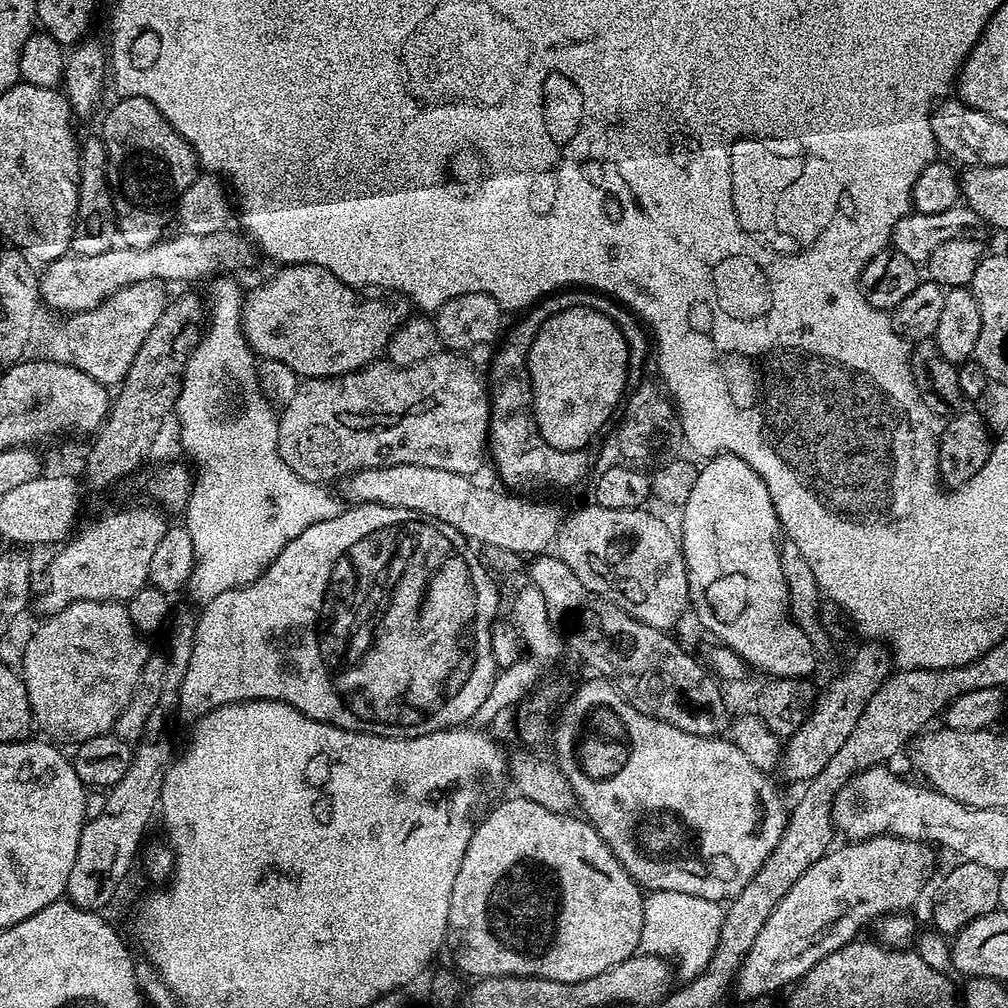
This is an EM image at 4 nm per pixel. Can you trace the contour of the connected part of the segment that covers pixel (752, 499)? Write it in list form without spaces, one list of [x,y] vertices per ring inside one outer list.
[[[717,454],[707,461],[705,468],[701,467],[698,471],[698,482],[694,482],[694,490],[690,493],[690,498],[682,505],[684,517],[680,520],[678,527],[678,539],[680,541],[680,550],[684,553],[684,569],[687,572],[687,603],[696,611],[696,620],[715,638],[721,645],[728,647],[738,654],[749,669],[757,668],[760,672],[769,672],[769,677],[777,680],[799,680],[801,678],[811,677],[812,671],[816,668],[817,651],[814,644],[808,639],[807,633],[803,631],[801,625],[794,619],[790,611],[788,583],[785,580],[784,572],[781,568],[780,551],[781,545],[776,540],[776,535],[781,535],[782,529],[780,520],[776,517],[774,502],[770,498],[770,490],[766,490],[766,482],[757,472],[744,460],[737,456],[727,454]]]

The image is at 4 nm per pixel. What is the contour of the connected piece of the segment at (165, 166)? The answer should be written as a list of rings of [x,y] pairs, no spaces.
[[[126,96],[117,99],[117,104],[109,110],[104,116],[104,132],[102,131],[102,139],[106,146],[106,154],[108,155],[108,179],[111,187],[114,189],[114,203],[116,206],[116,222],[118,225],[118,236],[125,245],[130,248],[153,247],[160,241],[165,239],[164,231],[168,228],[168,223],[173,223],[174,209],[177,207],[181,194],[191,183],[198,177],[198,161],[196,151],[190,144],[179,136],[174,129],[166,122],[166,118],[161,112],[153,106],[146,98],[138,98],[137,96]]]

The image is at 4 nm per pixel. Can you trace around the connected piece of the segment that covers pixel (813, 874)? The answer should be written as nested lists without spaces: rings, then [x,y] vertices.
[[[871,836],[868,840],[844,842],[844,845],[833,847],[818,862],[814,862],[794,882],[794,886],[778,902],[774,914],[766,918],[766,926],[758,930],[754,946],[744,956],[740,971],[734,981],[734,992],[744,996],[760,998],[772,988],[772,984],[787,989],[795,985],[826,954],[834,954],[842,946],[851,944],[857,939],[860,927],[867,920],[875,921],[881,914],[896,914],[915,902],[920,894],[924,878],[932,866],[932,852],[927,843],[918,840],[904,840],[901,836]]]

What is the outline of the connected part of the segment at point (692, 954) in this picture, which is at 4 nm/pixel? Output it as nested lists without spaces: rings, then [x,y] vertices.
[[[653,891],[644,901],[640,948],[649,956],[677,956],[684,968],[705,968],[718,946],[723,921],[724,912],[715,900],[681,892]]]

